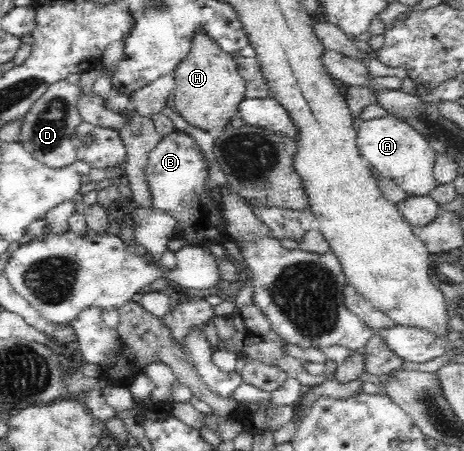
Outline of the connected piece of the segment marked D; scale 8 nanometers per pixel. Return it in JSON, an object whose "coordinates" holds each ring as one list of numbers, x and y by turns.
{"coordinates":[[67,80,58,81,48,87,39,103,28,111,22,121,18,142,39,162,52,170,64,170,77,160,75,158,77,147,73,137,76,135,78,125,82,123,82,118,76,110,76,99,80,93,82,90,78,85,68,83]]}

